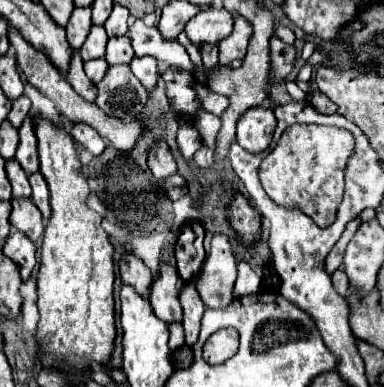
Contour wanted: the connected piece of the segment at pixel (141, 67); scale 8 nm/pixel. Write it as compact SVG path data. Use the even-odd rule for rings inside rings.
M134 57L130 61L130 69L146 89L154 89L156 87L158 65L156 65L154 57Z

